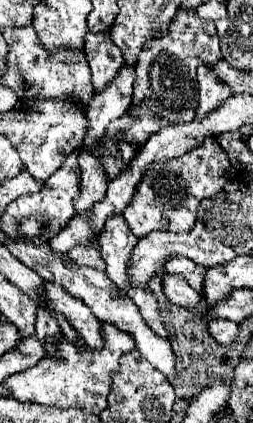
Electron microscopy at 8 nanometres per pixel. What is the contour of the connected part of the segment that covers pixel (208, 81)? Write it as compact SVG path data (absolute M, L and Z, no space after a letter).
M201 65L197 69L197 81L199 81L199 107L197 107L197 117L207 115L215 107L219 107L225 99L231 97L229 85L217 81L213 77L213 69L207 65Z

